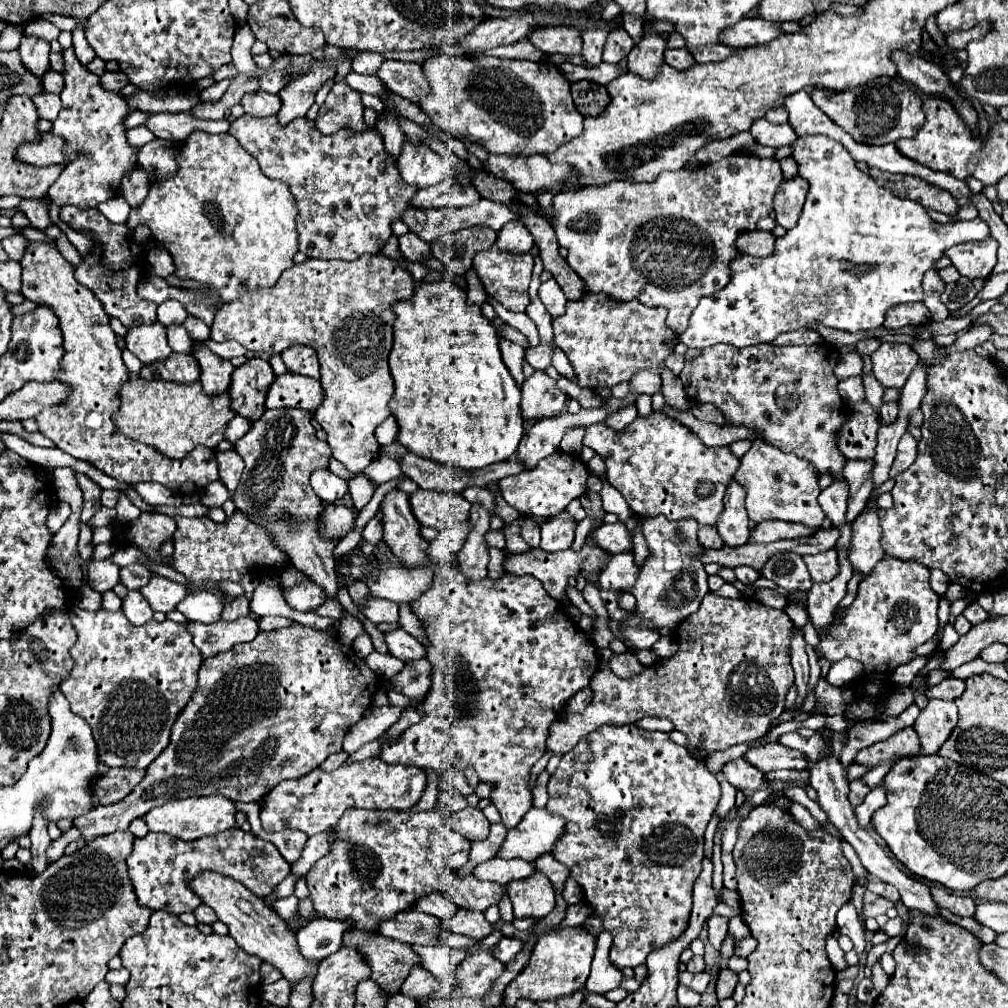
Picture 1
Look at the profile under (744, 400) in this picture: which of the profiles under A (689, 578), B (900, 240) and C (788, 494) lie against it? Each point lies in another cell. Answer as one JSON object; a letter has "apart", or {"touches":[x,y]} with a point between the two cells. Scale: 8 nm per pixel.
{"A":"apart","B":{"touches":[735,345]},"C":{"touches":[792,452]}}

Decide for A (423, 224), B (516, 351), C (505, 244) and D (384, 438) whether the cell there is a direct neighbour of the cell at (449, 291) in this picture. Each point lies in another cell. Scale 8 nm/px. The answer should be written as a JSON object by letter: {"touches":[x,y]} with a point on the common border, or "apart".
{"A":"apart","B":{"touches":[506,366]},"C":"apart","D":{"touches":[397,426]}}

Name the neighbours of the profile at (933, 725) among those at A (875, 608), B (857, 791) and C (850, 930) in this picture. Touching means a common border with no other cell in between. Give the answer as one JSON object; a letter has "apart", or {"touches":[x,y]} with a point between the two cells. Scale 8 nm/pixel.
{"A":"apart","B":"apart","C":"apart"}

